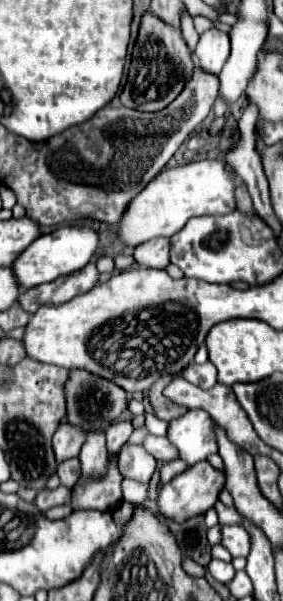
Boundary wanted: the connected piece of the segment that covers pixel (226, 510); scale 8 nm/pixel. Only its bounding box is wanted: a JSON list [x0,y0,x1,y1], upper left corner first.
[215,501,243,525]

